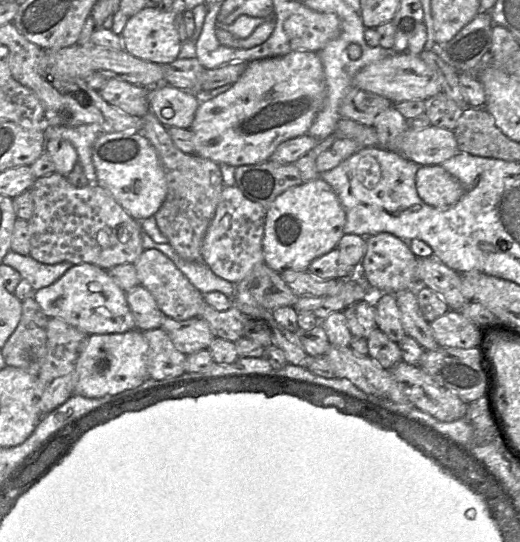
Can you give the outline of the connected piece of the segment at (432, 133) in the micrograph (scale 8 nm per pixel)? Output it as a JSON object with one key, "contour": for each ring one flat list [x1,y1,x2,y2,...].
{"contour":[[409,126,391,140,390,151,422,165,436,165,460,152,452,130,436,126,415,129]]}

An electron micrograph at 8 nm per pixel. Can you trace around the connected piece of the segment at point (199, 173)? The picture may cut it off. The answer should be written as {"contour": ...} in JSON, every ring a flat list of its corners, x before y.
{"contour":[[152,110,141,118,140,133,157,151,167,179,167,194,155,214,156,223,181,258,190,262,202,261,203,239,225,187,219,164,197,154,187,154,179,150,169,136,167,127]]}

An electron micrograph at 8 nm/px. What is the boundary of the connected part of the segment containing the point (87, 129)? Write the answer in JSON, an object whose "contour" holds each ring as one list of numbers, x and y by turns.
{"contour":[[96,124,74,127,43,126,45,144,50,139,64,139,74,146,78,154,78,163,83,168,88,184,97,183,97,175,92,161,92,146,101,134,102,130]]}

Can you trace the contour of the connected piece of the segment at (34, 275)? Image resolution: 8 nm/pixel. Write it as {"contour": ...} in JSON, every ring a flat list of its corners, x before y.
{"contour":[[11,250,5,255,2,263,18,271,22,279,27,280,34,291,55,283,73,266,70,262,41,263,30,255,20,255]]}

